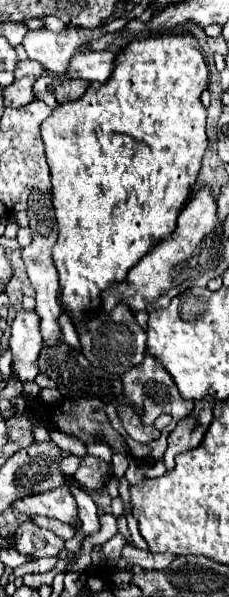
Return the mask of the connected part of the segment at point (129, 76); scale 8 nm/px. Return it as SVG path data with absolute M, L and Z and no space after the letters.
M186 32L186 34L158 34L158 36L150 36L146 40L134 40L128 46L124 46L120 50L120 54L116 54L116 58L114 58L114 70L112 70L108 82L90 84L80 100L60 104L58 108L52 110L48 120L42 122L42 142L44 142L44 150L46 150L46 160L48 160L48 166L50 166L50 176L52 176L52 206L54 206L54 216L56 216L56 222L58 222L58 240L54 244L52 258L54 258L58 276L60 276L60 300L62 300L64 308L68 310L68 314L70 314L76 330L78 330L80 344L82 344L82 354L90 360L92 366L102 368L110 374L120 376L128 368L134 368L144 360L146 334L136 324L132 310L126 310L124 306L112 310L108 316L96 316L96 318L88 318L84 312L98 308L100 306L100 292L104 288L110 288L114 282L124 282L128 270L146 252L150 252L150 248L156 246L164 236L170 236L174 232L176 218L178 218L180 210L184 208L186 200L190 198L192 186L194 186L196 176L200 172L202 156L204 156L206 146L208 146L206 108L200 102L200 94L206 90L206 86L208 86L208 64L206 64L206 58L202 54L202 48L200 48L198 40L190 32Z

